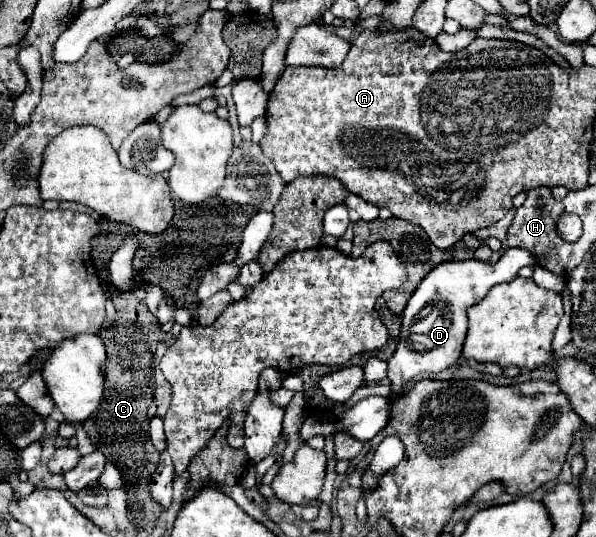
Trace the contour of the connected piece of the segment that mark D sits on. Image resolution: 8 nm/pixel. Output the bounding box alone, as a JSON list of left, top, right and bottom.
[388,249,536,395]

